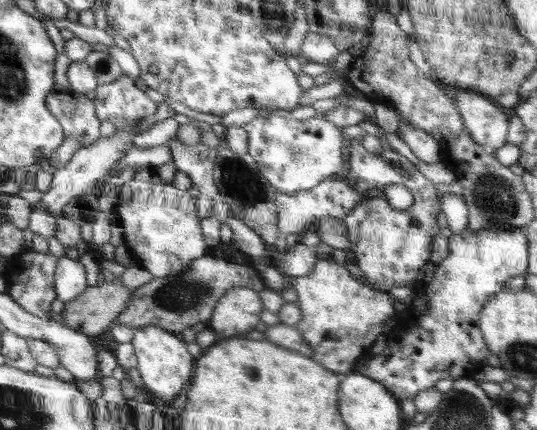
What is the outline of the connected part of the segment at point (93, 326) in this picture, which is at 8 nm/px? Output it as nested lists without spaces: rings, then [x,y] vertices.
[[[119,277],[110,282],[103,281],[100,285],[88,285],[80,296],[65,303],[61,314],[64,324],[88,336],[103,333],[114,324],[120,313],[124,312],[131,299],[131,293]]]

